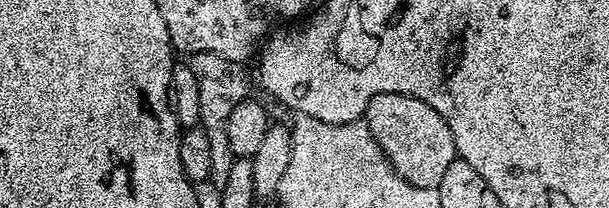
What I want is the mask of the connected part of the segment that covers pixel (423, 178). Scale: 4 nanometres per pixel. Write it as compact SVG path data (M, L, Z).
M378 94L370 98L366 123L372 137L384 151L385 160L392 163L393 170L419 188L439 189L450 162L458 159L454 134L450 134L446 118L442 118L434 106L426 106L426 102L413 96Z

